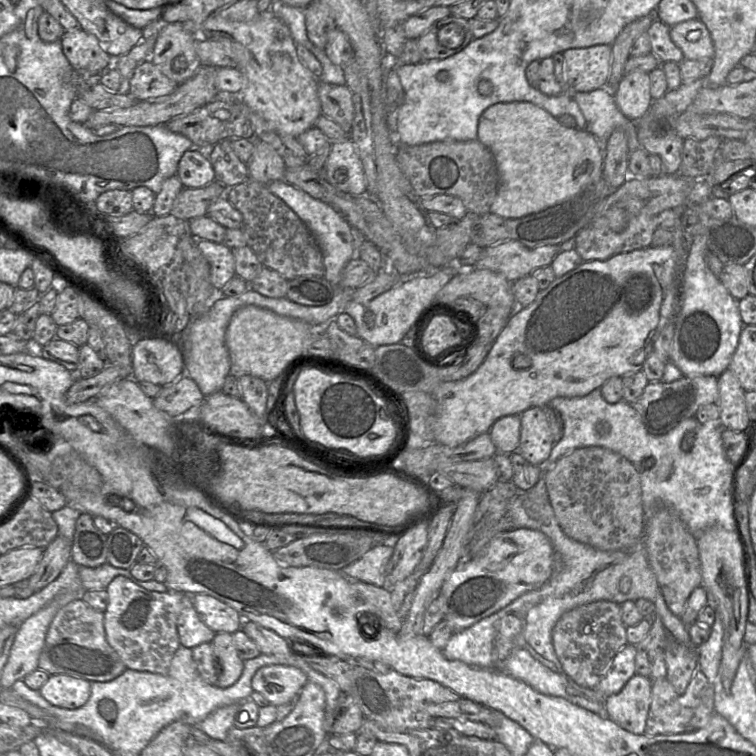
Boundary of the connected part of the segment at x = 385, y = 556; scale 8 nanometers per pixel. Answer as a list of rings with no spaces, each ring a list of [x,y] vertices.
[[[376,545],[360,559],[343,568],[342,573],[365,583],[386,587],[385,568],[393,552],[392,546]]]

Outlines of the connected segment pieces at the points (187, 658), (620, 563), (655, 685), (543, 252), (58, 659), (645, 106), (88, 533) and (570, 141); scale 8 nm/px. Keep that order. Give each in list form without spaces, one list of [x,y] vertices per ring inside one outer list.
[[[183,646],[178,647],[178,653],[171,661],[168,673],[166,675],[162,675],[163,677],[169,676],[173,678],[172,690],[168,693],[166,703],[166,705],[169,706],[168,710],[175,713],[175,720],[186,719],[190,723],[198,725],[208,714],[213,712],[215,709],[234,703],[242,703],[244,700],[250,699],[249,697],[254,691],[251,685],[253,675],[259,668],[271,664],[294,666],[304,671],[307,674],[309,681],[318,684],[324,690],[326,697],[325,714],[333,715],[333,712],[335,711],[338,704],[338,699],[343,693],[338,683],[324,674],[316,671],[305,660],[296,655],[269,655],[261,653],[259,656],[244,662],[242,674],[233,685],[227,688],[220,688],[217,685],[208,684],[201,678],[192,658],[192,650]]]
[[[519,497],[510,500],[506,516],[514,528],[538,530],[549,538],[556,553],[555,572],[538,589],[522,594],[501,610],[454,633],[443,649],[448,660],[459,660],[471,666],[502,672],[525,682],[542,694],[564,698],[588,710],[587,697],[596,696],[596,691],[578,685],[565,673],[553,646],[552,630],[560,617],[575,607],[599,600],[620,605],[627,600],[642,598],[654,602],[655,613],[662,620],[667,634],[697,654],[698,647],[689,637],[688,626],[672,613],[664,600],[647,560],[643,540],[641,545],[627,551],[596,549],[568,537],[558,522],[530,520]]]
[[[697,669],[687,689],[682,694],[676,692],[667,678],[660,678],[652,683],[651,705],[646,721],[645,734],[656,736],[692,732],[704,727],[713,712],[715,712],[713,686],[701,670]]]
[[[511,240],[483,248],[481,258],[475,268],[488,269],[514,282],[532,275],[533,271],[551,266],[555,256],[562,251],[560,245],[529,247],[519,241]]]
[[[77,599],[61,608],[53,618],[39,656],[38,669],[49,675],[61,674],[89,682],[108,682],[127,668],[107,641],[104,612],[95,610],[82,599]]]
[[[634,70],[623,75],[613,89],[615,103],[620,112],[632,121],[638,122],[648,111],[652,97],[649,73]]]
[[[82,513],[76,521],[71,560],[78,566],[94,568],[107,562],[107,535],[95,526],[93,518]]]
[[[530,102],[497,103],[487,108],[478,123],[477,139],[493,154],[499,187],[490,213],[503,218],[522,218],[559,204],[602,177],[603,146],[586,129],[568,128],[543,108]]]

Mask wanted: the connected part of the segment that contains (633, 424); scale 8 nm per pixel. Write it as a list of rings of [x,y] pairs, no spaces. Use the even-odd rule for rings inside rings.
[[[600,388],[593,390],[592,392],[590,392],[589,394],[587,394],[583,397],[573,397],[573,398],[557,397],[557,398],[554,398],[547,405],[545,405],[541,408],[544,409],[545,407],[554,409],[561,415],[563,424],[564,424],[564,432],[563,432],[563,436],[561,437],[561,439],[557,443],[555,443],[555,445],[553,446],[550,456],[547,458],[547,460],[542,465],[540,465],[543,472],[545,471],[545,469],[552,467],[552,465],[559,458],[561,458],[562,456],[564,456],[566,454],[571,453],[572,451],[574,451],[576,449],[584,448],[584,447],[593,447],[593,446],[607,448],[607,449],[610,449],[610,450],[624,456],[627,460],[629,460],[634,465],[636,471],[639,473],[641,488],[642,488],[642,504],[643,504],[643,511],[644,511],[644,515],[645,515],[645,523],[646,523],[648,514],[652,513],[652,508],[654,508],[656,503],[664,502],[666,504],[670,504],[676,510],[676,512],[679,514],[680,518],[685,523],[685,525],[687,526],[689,531],[695,537],[696,537],[696,534],[698,534],[700,531],[702,531],[706,527],[712,526],[712,525],[720,525],[723,528],[725,528],[726,530],[733,531],[734,523],[733,523],[733,519],[732,519],[732,515],[731,515],[731,504],[730,504],[730,500],[729,500],[729,484],[730,484],[730,477],[731,477],[731,471],[732,471],[733,464],[726,457],[726,454],[725,454],[725,451],[723,448],[721,433],[722,433],[724,427],[722,426],[719,419],[709,420],[706,423],[699,423],[695,417],[690,417],[690,418],[682,420],[671,431],[669,431],[666,434],[659,435],[659,436],[652,435],[647,431],[640,414],[636,411],[636,409],[631,404],[629,404],[625,401],[619,401],[619,402],[613,403],[613,404],[608,403],[603,398]],[[600,422],[607,422],[609,424],[610,431],[608,434],[601,435],[597,431],[597,425]],[[689,431],[696,431],[696,437],[695,437],[693,447],[691,448],[690,451],[686,452],[686,451],[682,450],[681,442],[682,442],[684,435]]]

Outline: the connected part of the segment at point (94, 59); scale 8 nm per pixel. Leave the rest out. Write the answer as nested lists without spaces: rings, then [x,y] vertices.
[[[77,27],[67,30],[61,38],[63,54],[74,70],[101,75],[114,60],[102,50],[97,38]]]

